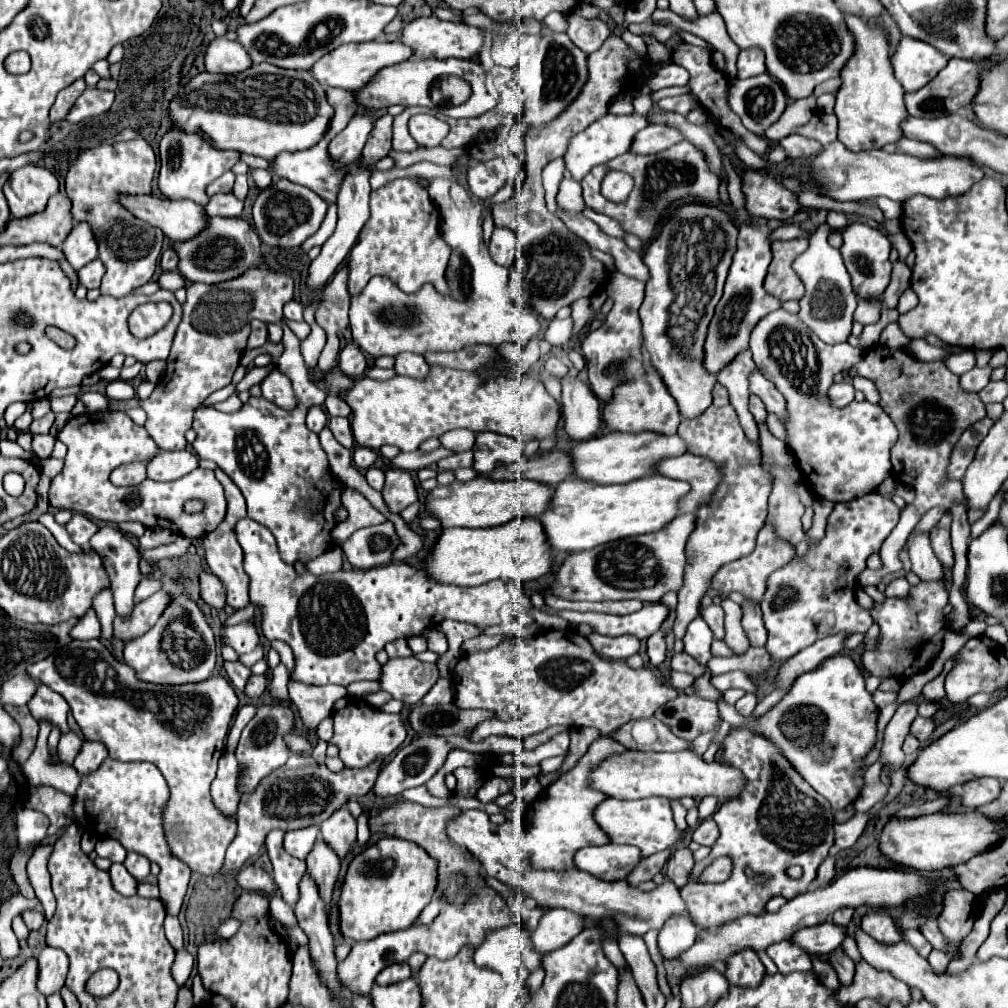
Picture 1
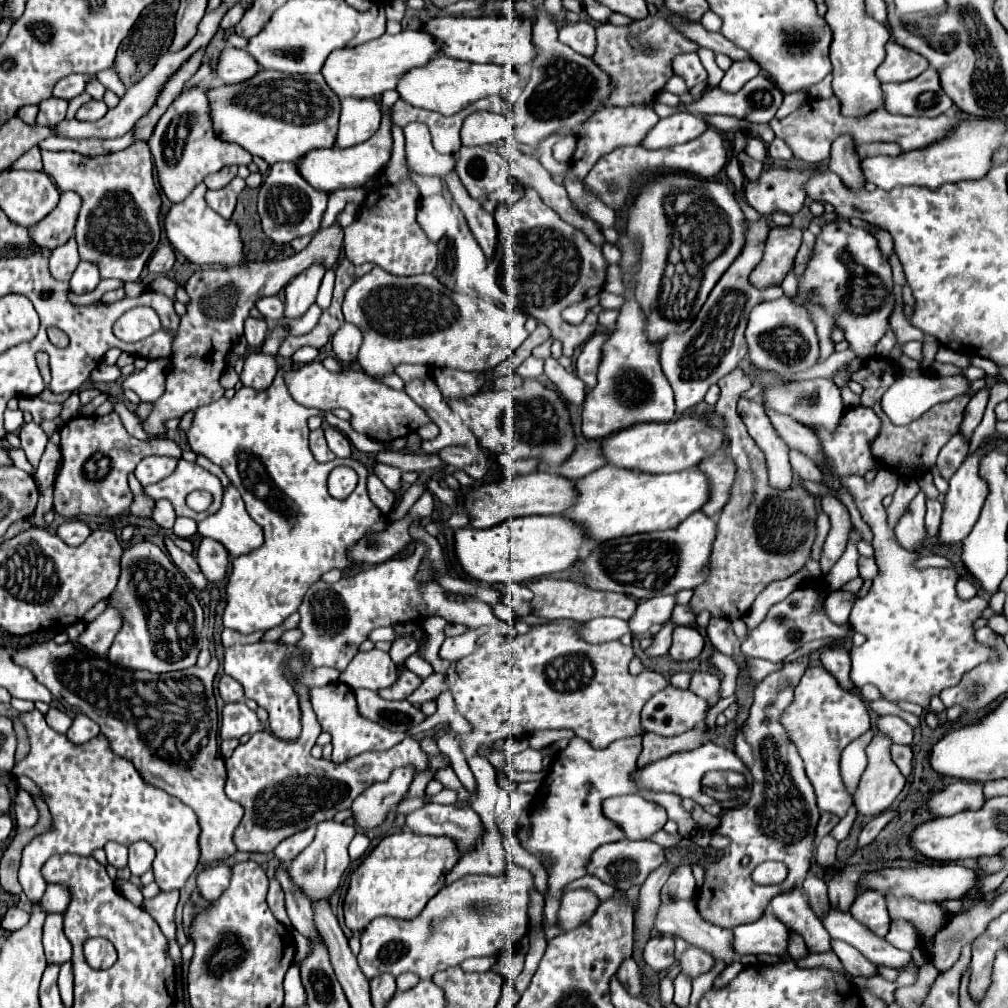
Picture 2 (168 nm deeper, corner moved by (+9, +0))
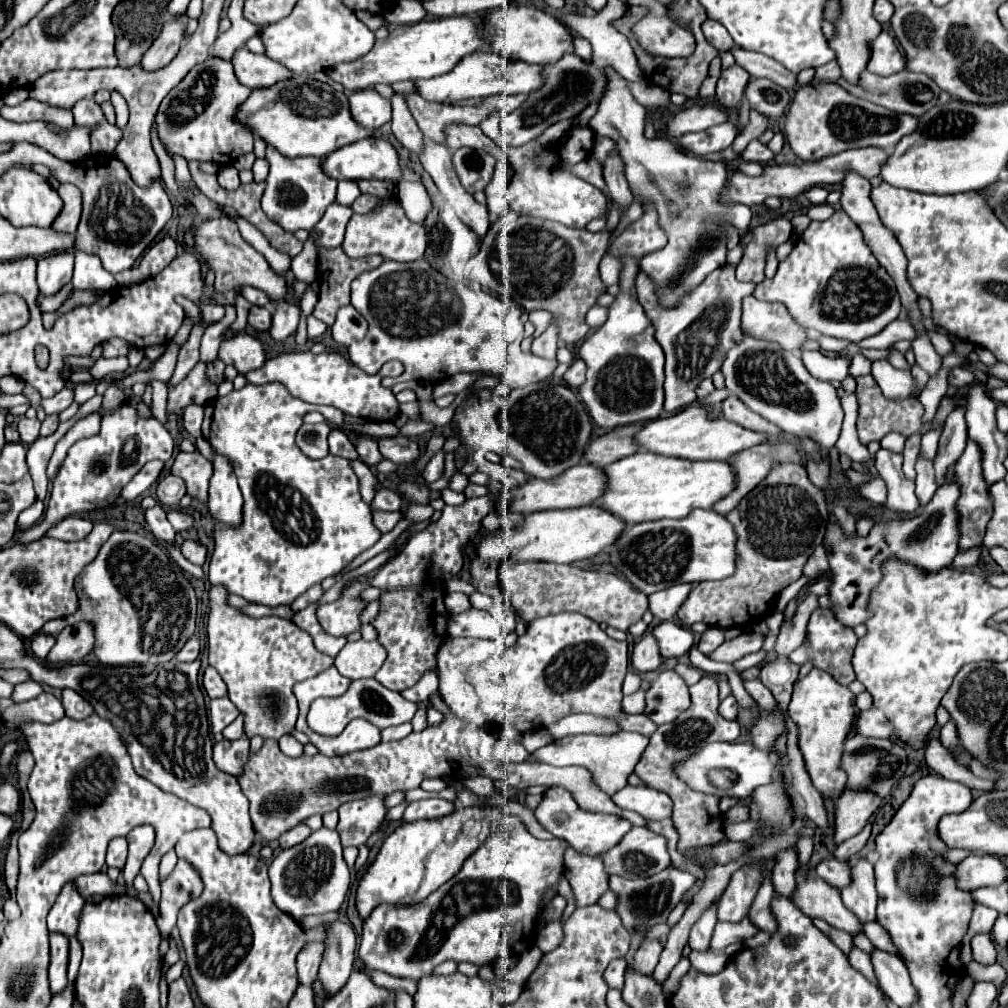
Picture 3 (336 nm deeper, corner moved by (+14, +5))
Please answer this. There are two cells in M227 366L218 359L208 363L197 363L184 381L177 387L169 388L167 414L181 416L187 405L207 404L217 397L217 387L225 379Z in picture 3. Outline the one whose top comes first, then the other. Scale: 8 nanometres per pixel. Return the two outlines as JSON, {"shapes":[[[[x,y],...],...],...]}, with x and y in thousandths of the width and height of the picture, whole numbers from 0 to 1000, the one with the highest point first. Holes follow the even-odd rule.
{"shapes":[[[[216,356],[206,360],[204,363],[204,376],[209,380],[209,382],[213,382],[214,385],[220,380],[223,376],[223,365],[225,363]]],[[[195,360],[183,378],[176,384],[168,385],[166,411],[180,413],[186,402],[205,401],[215,394],[215,385],[204,376],[204,361]]]]}

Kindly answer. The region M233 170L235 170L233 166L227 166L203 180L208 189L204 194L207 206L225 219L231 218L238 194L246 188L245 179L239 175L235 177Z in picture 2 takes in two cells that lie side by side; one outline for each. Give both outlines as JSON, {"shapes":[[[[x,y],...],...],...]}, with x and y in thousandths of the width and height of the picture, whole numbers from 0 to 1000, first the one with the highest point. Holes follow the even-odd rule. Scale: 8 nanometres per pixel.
{"shapes":[[[[225,165],[225,167],[219,167],[219,169],[212,171],[207,175],[204,175],[201,179],[205,188],[218,188],[222,185],[225,185],[229,179],[233,178],[233,167],[231,165]]],[[[236,174],[218,188],[206,188],[202,192],[202,197],[205,204],[215,210],[220,216],[228,217],[235,201],[236,192],[243,187],[243,178]]]]}

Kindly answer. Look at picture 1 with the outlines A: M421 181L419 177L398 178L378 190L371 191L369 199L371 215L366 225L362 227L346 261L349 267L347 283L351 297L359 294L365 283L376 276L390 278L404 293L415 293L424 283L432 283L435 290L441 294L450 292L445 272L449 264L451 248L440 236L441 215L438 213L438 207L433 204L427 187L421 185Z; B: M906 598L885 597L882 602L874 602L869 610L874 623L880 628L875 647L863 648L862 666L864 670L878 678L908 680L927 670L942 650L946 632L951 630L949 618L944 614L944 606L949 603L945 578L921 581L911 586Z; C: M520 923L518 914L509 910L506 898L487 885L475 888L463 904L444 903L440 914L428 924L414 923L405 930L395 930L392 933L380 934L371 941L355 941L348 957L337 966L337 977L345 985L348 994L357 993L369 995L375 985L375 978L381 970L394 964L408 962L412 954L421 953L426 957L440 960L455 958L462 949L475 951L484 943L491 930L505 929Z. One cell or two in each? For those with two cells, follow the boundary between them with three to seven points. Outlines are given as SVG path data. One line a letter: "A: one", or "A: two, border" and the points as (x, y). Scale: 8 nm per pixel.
A: one
B: one
C: one

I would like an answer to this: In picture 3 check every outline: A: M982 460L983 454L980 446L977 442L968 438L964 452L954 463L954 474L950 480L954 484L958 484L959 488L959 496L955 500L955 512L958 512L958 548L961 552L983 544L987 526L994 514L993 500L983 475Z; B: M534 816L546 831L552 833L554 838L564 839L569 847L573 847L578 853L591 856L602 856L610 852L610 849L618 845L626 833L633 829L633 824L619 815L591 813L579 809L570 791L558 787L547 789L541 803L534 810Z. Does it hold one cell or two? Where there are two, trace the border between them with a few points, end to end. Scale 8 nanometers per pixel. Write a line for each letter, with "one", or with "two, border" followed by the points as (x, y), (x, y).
A: one
B: one

